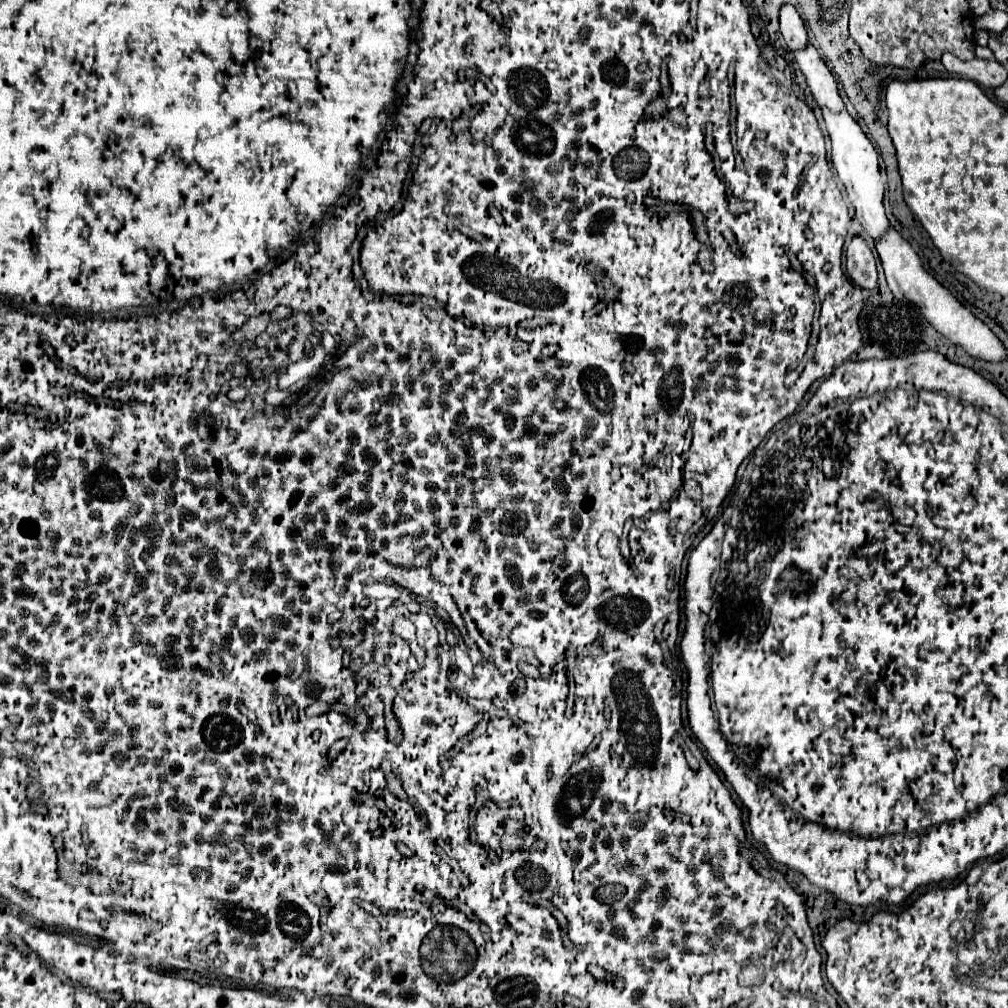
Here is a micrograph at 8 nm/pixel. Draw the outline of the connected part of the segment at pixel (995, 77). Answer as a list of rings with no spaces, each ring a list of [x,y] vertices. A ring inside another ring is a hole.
[[[943,53],[941,63],[949,73],[957,73],[957,75],[961,75],[965,79],[971,79],[977,85],[983,85],[983,87],[989,87],[989,89],[999,87],[1007,79],[1007,69],[995,59],[961,61],[951,53]]]

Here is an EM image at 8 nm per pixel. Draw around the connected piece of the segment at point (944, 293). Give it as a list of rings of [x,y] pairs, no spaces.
[[[889,229],[879,241],[875,243],[875,249],[879,253],[887,285],[893,291],[895,299],[909,301],[919,307],[919,311],[925,315],[925,319],[945,337],[949,337],[953,343],[961,345],[969,355],[985,359],[985,361],[1001,361],[1005,357],[1005,347],[1001,341],[991,333],[991,329],[975,319],[971,311],[967,311],[933,275],[929,275],[917,255],[917,251],[911,247],[907,239],[903,239],[895,229]]]

